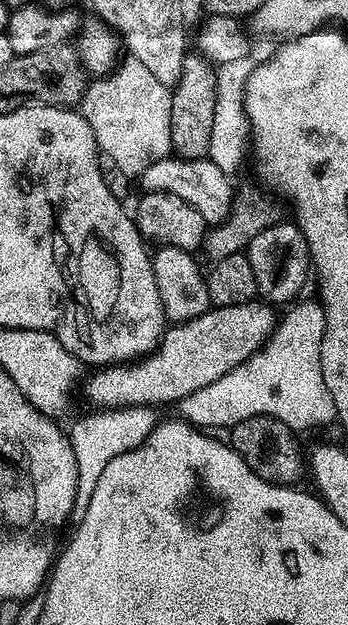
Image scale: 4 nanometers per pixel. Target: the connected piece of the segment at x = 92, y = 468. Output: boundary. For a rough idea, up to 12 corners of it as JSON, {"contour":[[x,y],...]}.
{"contour":[[150,407],[94,409],[68,427],[75,520],[104,465],[156,426]]}

